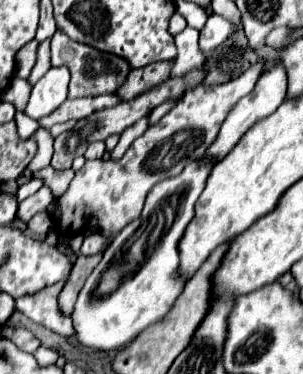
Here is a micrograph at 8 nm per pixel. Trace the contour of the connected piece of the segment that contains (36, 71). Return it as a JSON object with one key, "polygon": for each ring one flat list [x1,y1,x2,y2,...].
{"polygon":[[45,40,37,48,37,62,35,62,35,66,33,66,33,70,31,70,29,78,27,78,29,84,37,84,39,78,47,72,47,68,49,68,49,62,47,62,47,40]]}

